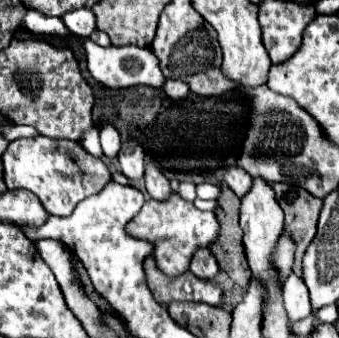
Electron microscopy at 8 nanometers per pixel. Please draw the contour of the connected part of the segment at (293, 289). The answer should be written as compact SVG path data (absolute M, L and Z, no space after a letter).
M290 274L284 280L282 290L284 290L284 306L290 322L298 322L306 318L310 314L310 296L306 284L296 274Z

